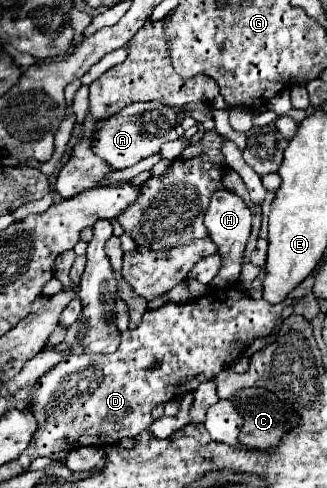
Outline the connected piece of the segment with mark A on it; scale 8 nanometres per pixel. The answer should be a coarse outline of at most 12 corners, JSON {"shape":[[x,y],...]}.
{"shape":[[161,102],[125,106],[95,134],[93,152],[115,170],[179,136]]}

